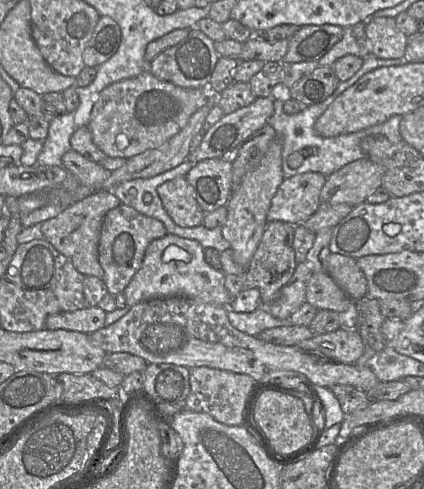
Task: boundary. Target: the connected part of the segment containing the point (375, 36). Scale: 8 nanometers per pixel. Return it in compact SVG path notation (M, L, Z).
M374 17L366 22L366 35L369 39L371 54L380 59L403 59L408 36L402 32L394 17Z

